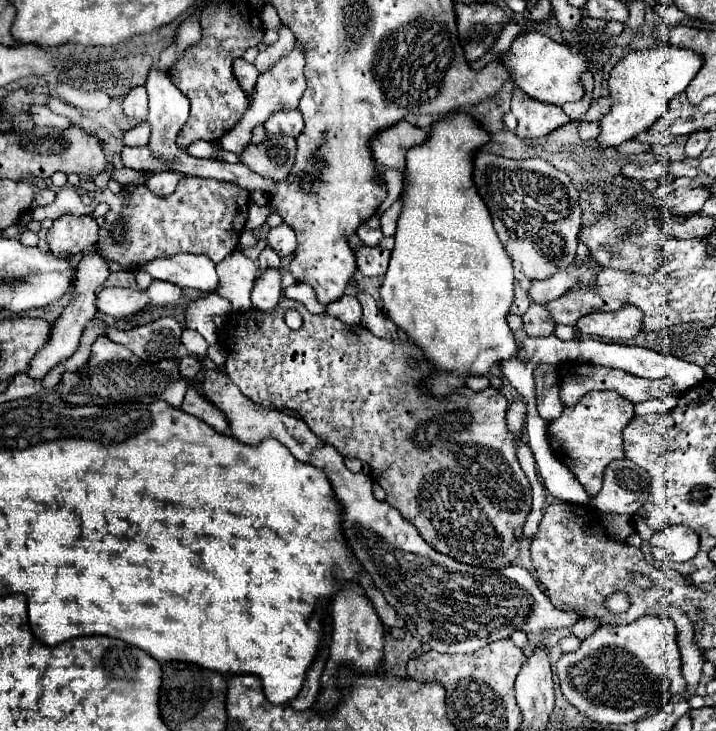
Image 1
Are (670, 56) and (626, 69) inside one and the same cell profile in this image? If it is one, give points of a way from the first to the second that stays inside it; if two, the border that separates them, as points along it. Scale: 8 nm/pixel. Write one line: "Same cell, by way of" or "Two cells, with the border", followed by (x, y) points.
Same cell, by way of (653, 64)

